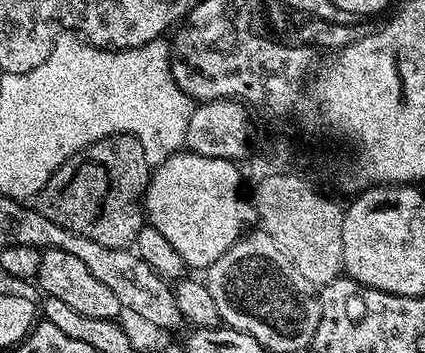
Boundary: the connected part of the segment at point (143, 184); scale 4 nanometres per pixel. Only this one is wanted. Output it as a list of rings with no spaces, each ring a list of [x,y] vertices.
[[[112,134],[90,145],[86,155],[90,161],[105,168],[108,189],[99,214],[94,222],[86,227],[84,235],[104,247],[129,248],[135,244],[138,231],[146,223],[143,194],[148,187],[152,166],[145,159],[142,143],[139,143],[137,137],[132,134]]]

